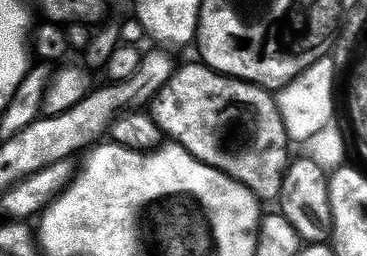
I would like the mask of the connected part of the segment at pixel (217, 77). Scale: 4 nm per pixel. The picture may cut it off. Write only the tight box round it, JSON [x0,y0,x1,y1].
[150,63,290,202]

